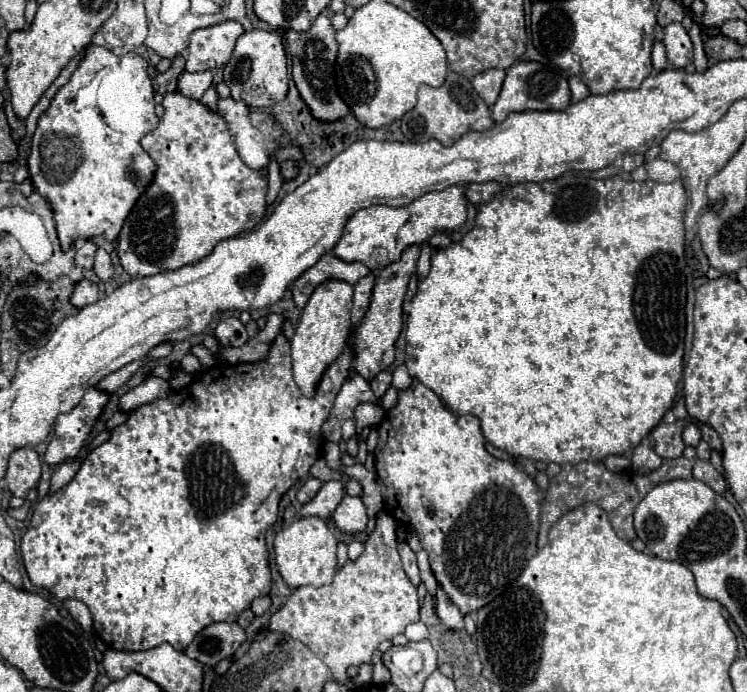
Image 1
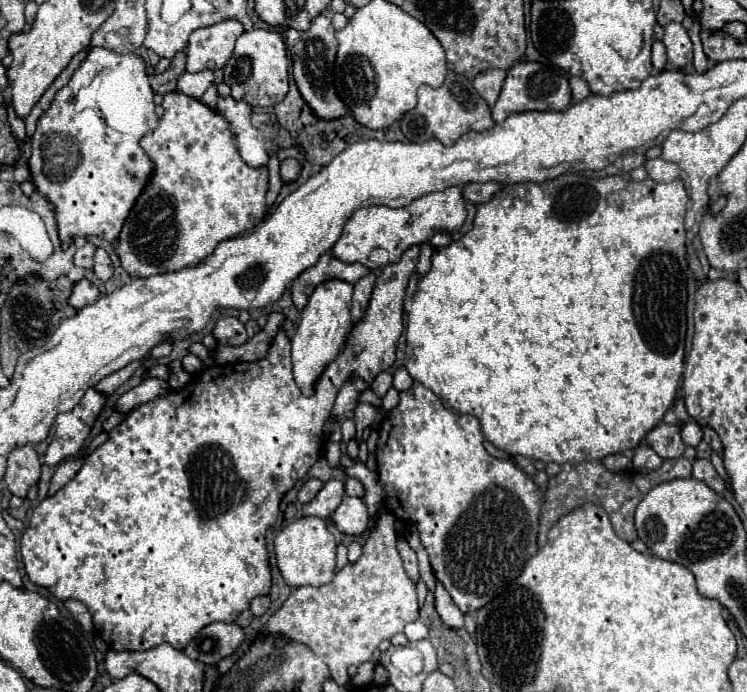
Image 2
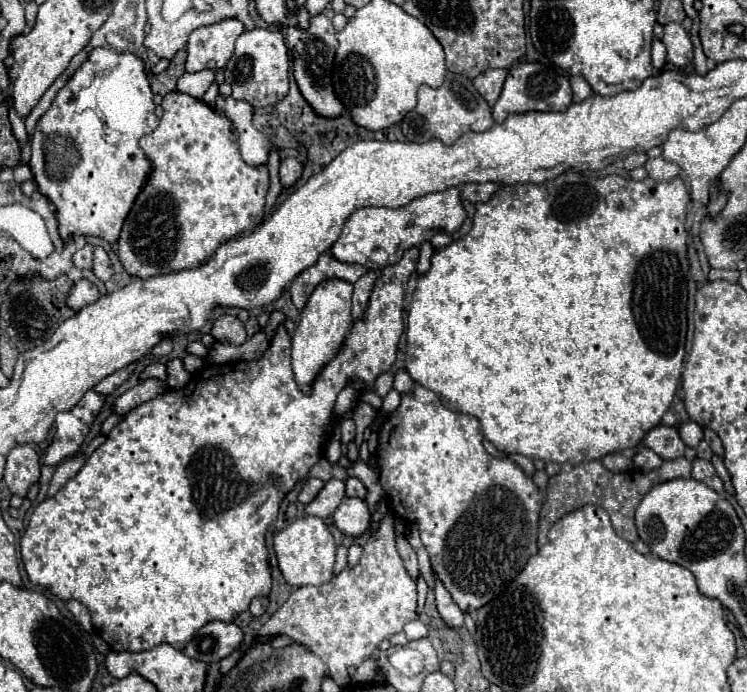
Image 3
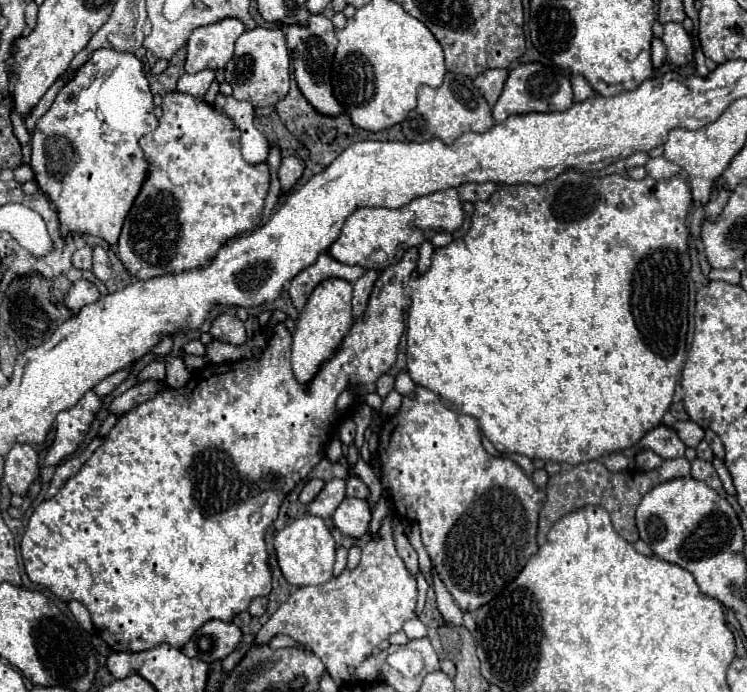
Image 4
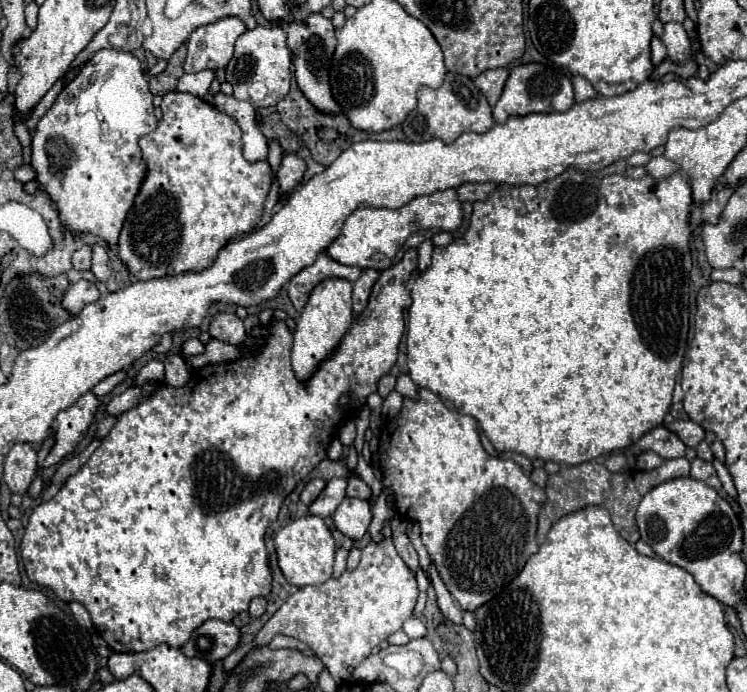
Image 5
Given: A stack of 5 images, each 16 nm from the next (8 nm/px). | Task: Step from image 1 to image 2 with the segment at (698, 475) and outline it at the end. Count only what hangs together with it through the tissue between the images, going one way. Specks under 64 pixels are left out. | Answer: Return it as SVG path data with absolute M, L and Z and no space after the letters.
M696 460L694 462L694 470L692 470L692 476L704 484L708 484L714 492L722 494L726 490L726 484L724 480L718 476L718 472L714 470L714 466L708 462L708 460Z

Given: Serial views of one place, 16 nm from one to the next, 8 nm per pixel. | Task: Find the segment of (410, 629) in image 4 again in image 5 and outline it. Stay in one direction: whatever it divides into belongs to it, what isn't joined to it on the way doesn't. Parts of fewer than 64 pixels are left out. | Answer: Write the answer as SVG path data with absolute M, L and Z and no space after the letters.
M418 618L406 620L402 630L408 634L408 638L422 638L422 636L426 636L426 626Z

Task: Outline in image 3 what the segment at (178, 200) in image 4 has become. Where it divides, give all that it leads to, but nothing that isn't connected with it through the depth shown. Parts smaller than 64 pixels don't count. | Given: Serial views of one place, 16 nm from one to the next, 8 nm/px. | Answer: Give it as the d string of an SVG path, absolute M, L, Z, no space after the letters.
M182 92L166 94L162 108L164 116L160 118L160 126L140 140L142 150L152 160L150 178L136 198L118 238L118 258L124 270L136 278L200 266L224 240L236 238L262 222L264 196L268 192L268 168L254 168L242 160L236 134L226 116Z

